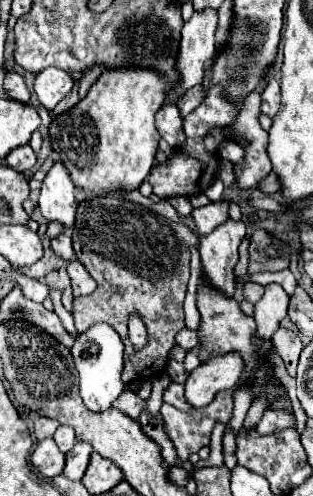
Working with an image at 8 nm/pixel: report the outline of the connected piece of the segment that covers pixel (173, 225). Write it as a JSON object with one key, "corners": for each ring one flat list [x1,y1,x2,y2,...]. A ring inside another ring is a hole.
{"corners":[[100,194,100,196,90,196,88,200,82,200,78,204,76,224,72,232,72,246,74,246,76,258,98,282,98,288,90,296,80,296,74,300,74,310,72,310,74,322,78,332,88,330,88,326,96,322,108,322,120,334,124,342,122,380,126,384,138,382,144,378,154,378,166,368,168,352,176,344,174,336,178,334,180,328,184,328,184,296,186,296,188,278,190,278,190,252,188,252,190,244,198,244,198,236,192,234,192,230,186,224,164,218,158,212,142,204,124,200,120,196],[132,314,140,316,148,330,148,344,142,350,136,350,128,336,128,318]]}

